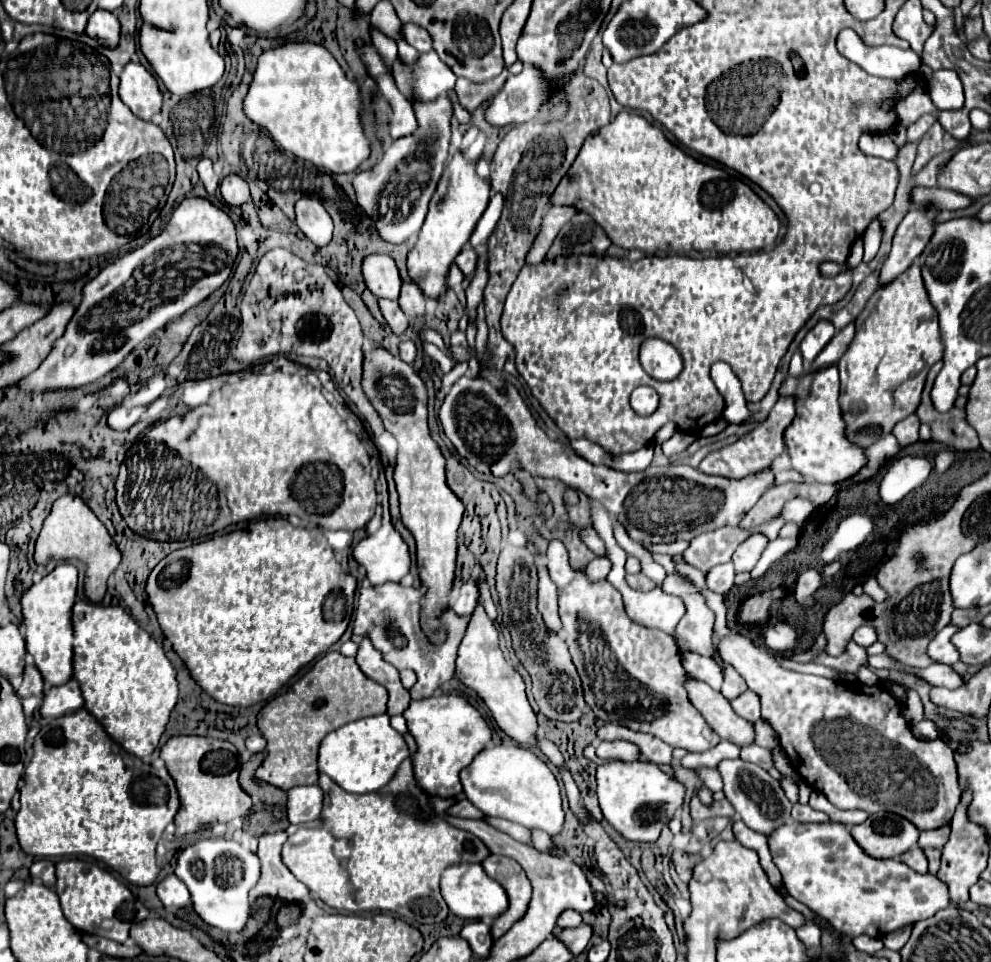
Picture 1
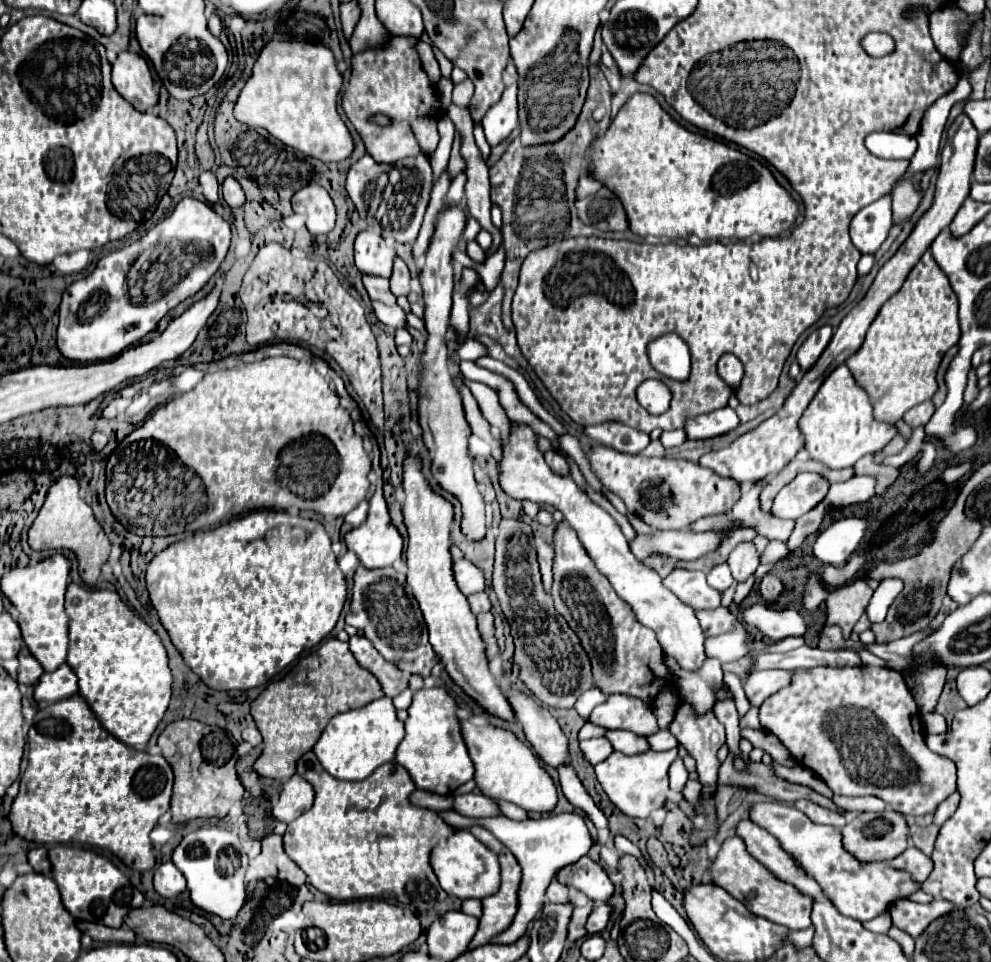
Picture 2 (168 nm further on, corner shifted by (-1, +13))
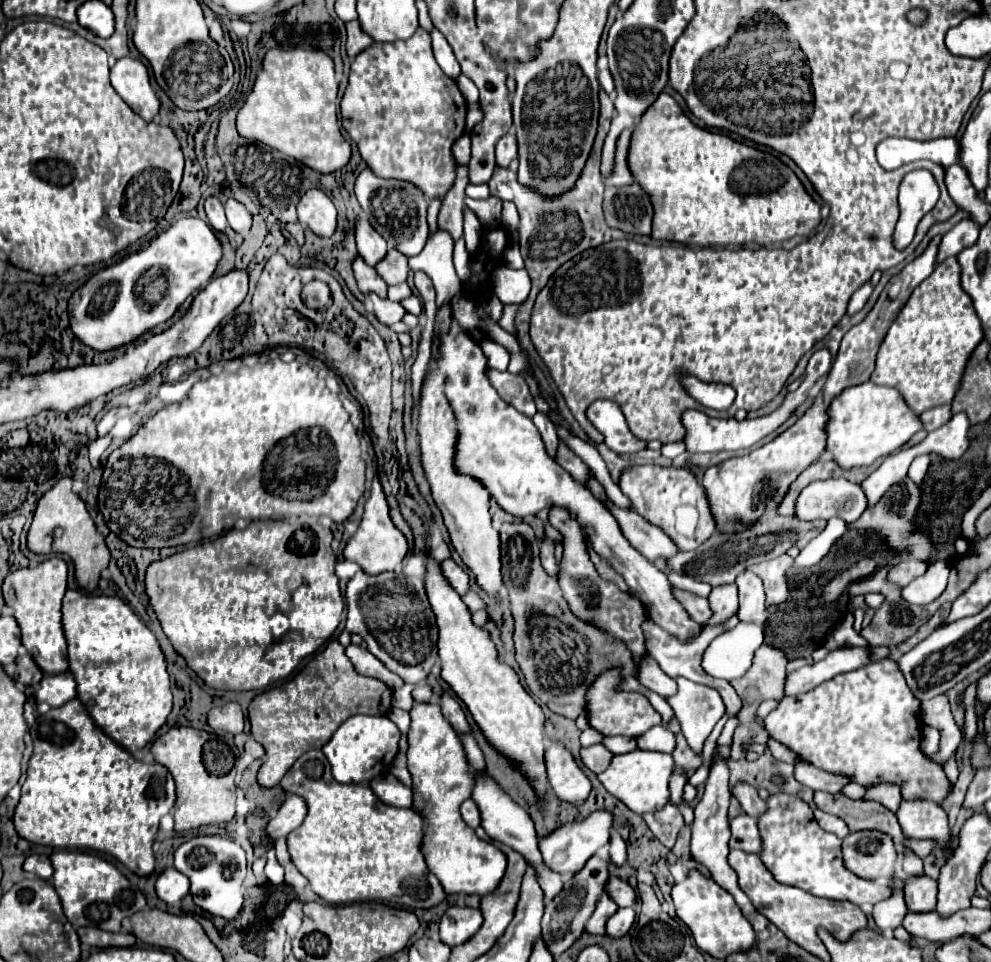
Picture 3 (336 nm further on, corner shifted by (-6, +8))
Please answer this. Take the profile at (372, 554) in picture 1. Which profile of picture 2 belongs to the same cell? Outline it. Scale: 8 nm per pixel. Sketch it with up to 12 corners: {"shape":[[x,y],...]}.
{"shape":[[382,482],[368,500],[368,518],[344,536],[366,568],[402,558]]}

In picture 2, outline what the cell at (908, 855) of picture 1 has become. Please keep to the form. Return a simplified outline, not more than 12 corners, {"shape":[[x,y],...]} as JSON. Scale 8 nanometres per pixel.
{"shape":[[910,846],[890,862],[916,884],[930,876],[932,860]]}

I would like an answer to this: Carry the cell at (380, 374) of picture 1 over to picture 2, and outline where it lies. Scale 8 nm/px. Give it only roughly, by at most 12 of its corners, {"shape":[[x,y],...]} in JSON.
{"shape":[[404,462],[408,584],[430,644],[482,710],[514,720],[452,576],[452,504]]}

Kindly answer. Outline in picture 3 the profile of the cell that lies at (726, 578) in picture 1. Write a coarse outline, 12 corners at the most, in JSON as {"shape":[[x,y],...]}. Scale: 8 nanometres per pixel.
{"shape":[[735,583],[713,587],[709,625],[727,621],[737,611]]}

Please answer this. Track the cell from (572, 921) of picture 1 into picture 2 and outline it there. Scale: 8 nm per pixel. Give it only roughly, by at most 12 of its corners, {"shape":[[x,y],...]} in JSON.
{"shape":[[554,880],[546,890],[548,902],[566,902],[568,886]]}

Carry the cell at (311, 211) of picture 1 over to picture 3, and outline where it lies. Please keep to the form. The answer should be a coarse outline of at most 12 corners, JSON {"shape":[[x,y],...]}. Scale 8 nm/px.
{"shape":[[321,189],[297,205],[299,221],[315,235],[331,237],[337,209]]}

